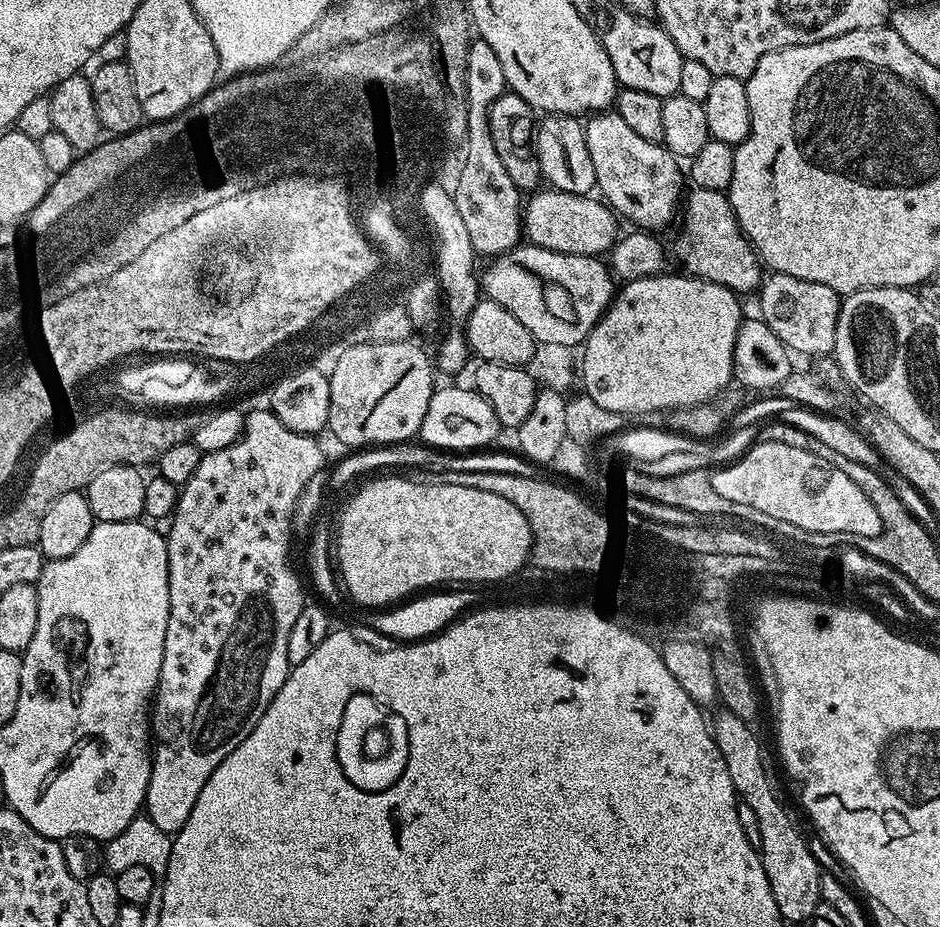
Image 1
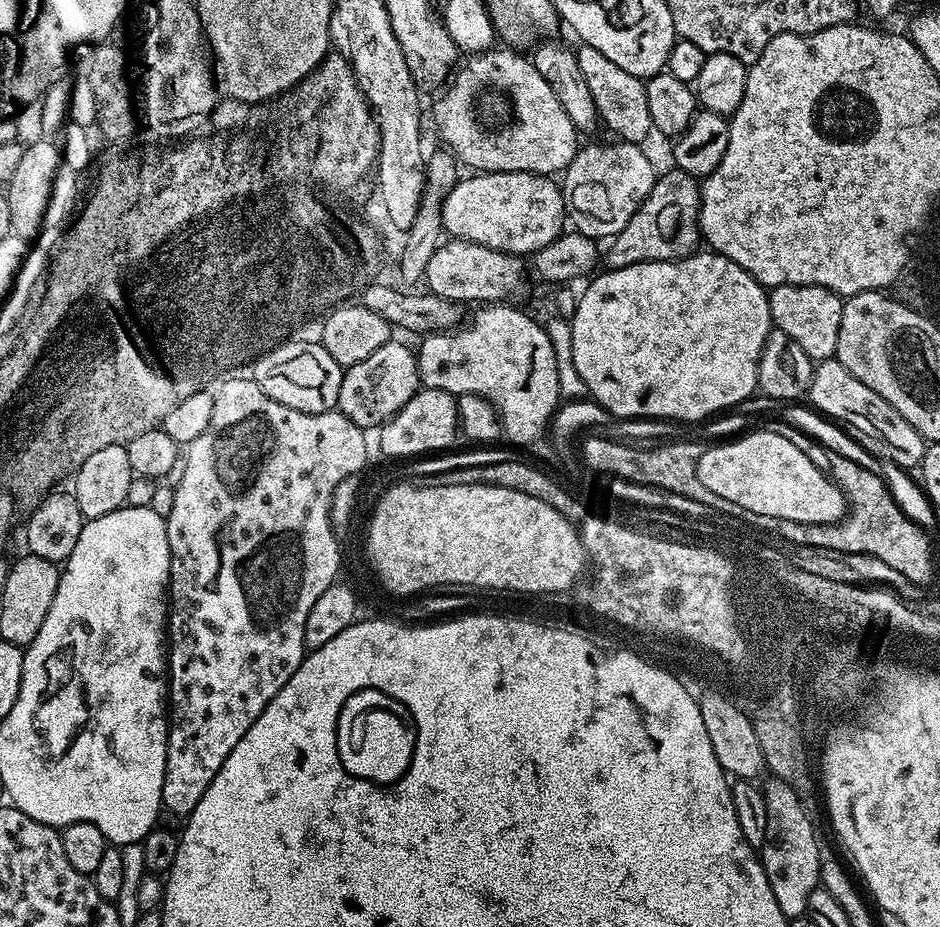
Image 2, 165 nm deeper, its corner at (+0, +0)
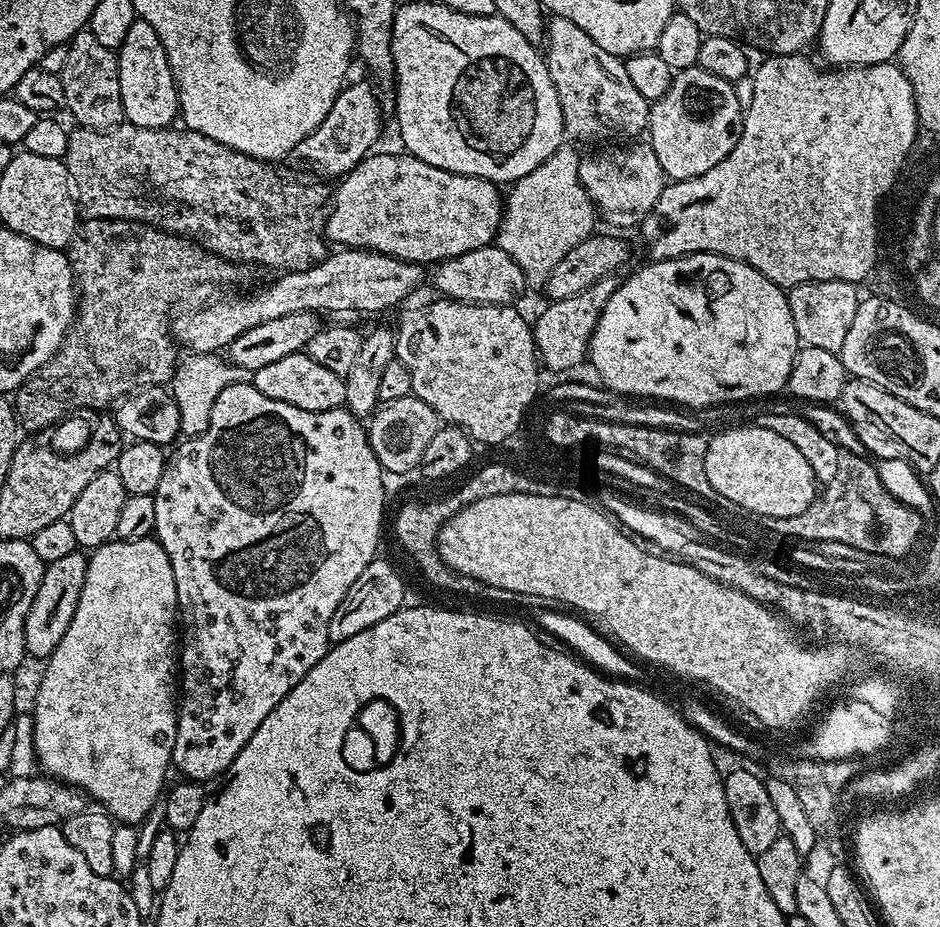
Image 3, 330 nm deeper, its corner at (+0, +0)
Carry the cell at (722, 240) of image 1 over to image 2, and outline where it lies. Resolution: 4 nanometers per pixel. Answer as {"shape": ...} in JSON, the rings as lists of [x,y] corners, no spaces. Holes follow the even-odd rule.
{"shape":[[[671,170],[659,177],[650,194],[625,228],[613,236],[606,248],[609,269],[625,268],[646,261],[679,260],[699,247],[701,181],[688,172]]]}

